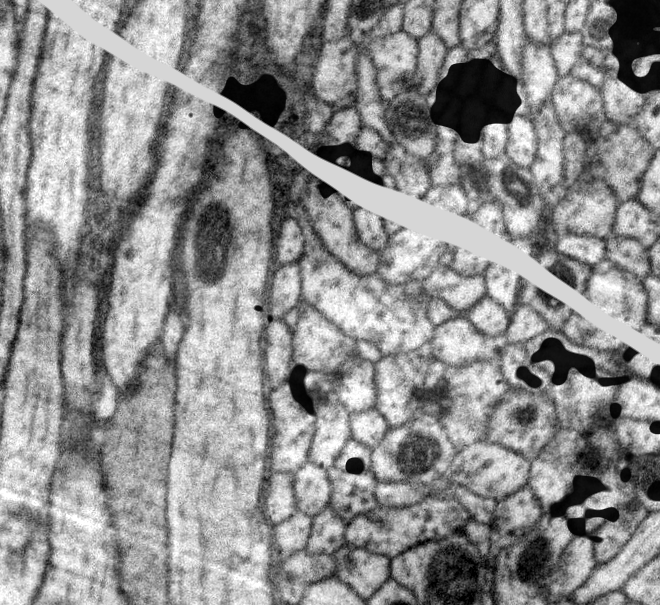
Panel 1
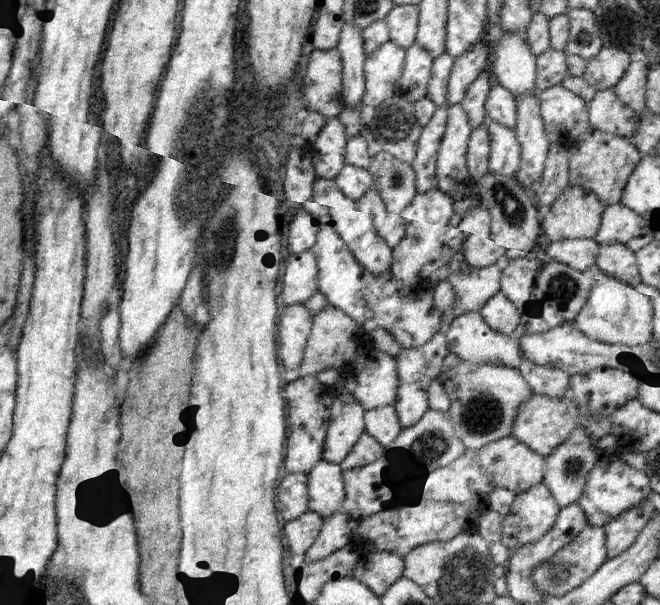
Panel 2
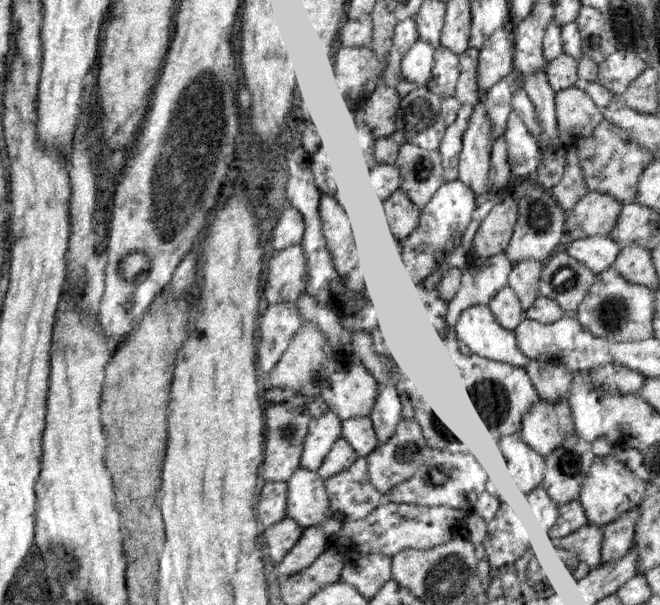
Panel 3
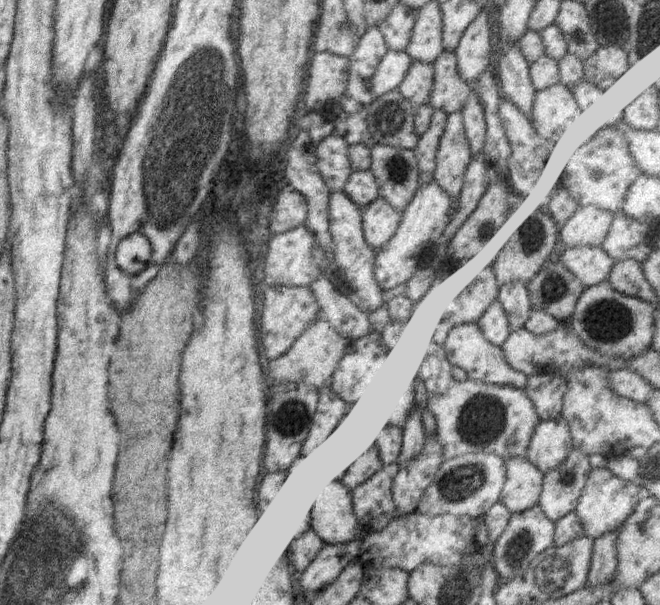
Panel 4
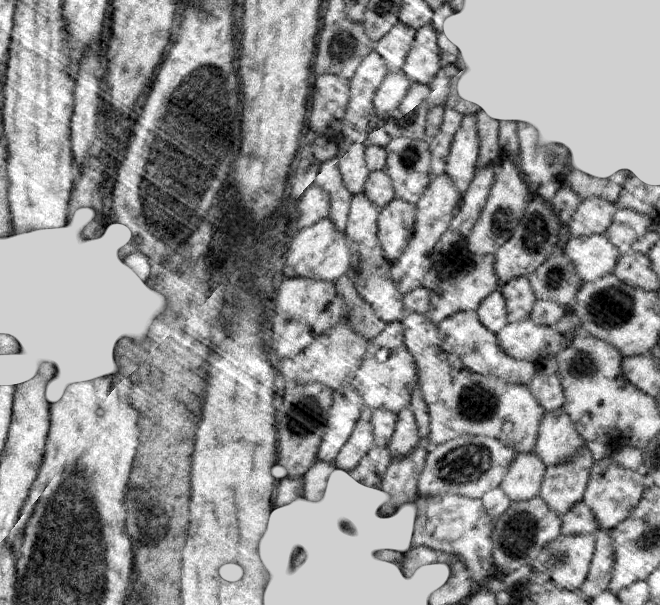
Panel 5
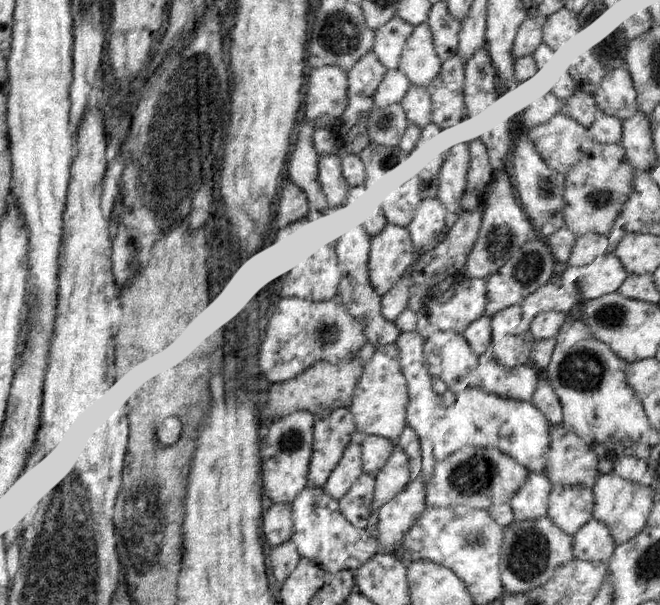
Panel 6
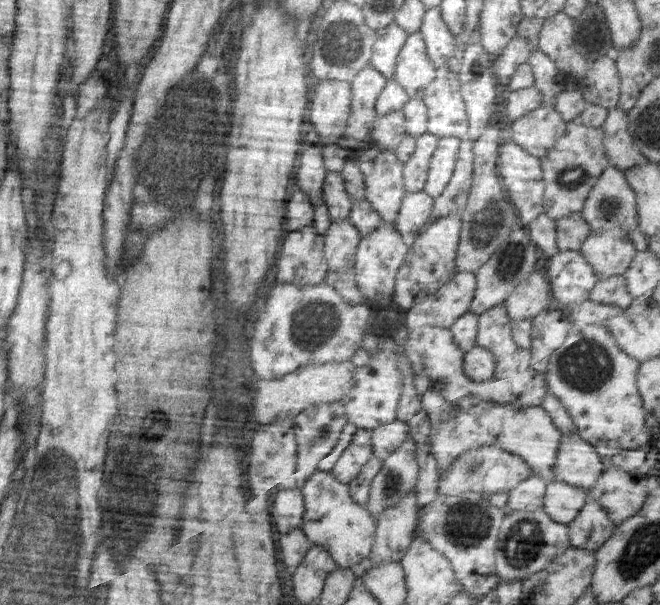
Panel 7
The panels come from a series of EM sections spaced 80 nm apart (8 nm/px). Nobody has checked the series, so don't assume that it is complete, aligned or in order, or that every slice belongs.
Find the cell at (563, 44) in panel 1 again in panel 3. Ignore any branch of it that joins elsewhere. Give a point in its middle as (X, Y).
(562, 74)

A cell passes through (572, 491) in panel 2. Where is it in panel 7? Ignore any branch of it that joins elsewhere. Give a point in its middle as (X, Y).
(563, 502)

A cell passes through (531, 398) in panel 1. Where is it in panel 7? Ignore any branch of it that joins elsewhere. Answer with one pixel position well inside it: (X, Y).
(578, 464)

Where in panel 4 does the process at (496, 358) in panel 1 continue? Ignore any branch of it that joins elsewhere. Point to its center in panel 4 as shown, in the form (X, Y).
(467, 346)

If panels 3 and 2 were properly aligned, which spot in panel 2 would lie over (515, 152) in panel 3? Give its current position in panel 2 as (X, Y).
(493, 156)

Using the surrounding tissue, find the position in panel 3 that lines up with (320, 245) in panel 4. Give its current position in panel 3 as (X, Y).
(317, 257)

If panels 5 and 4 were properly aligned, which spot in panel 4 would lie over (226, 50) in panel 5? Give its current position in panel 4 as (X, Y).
(224, 32)

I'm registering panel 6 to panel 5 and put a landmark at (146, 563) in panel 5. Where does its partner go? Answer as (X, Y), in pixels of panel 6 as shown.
(139, 588)

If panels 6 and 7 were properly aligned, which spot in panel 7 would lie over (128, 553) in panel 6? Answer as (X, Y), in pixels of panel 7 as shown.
(114, 543)

